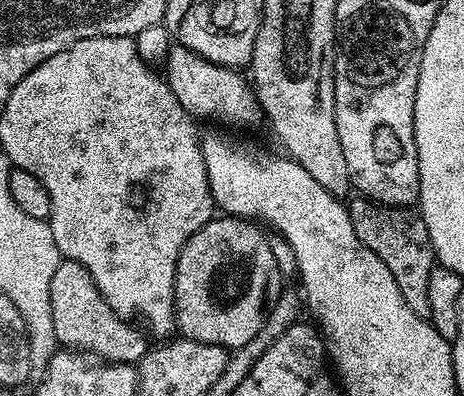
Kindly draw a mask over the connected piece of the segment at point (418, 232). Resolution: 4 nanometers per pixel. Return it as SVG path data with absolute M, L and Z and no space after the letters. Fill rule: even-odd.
M366 198L350 201L349 211L357 238L361 238L361 242L369 246L369 250L373 250L385 266L389 266L389 274L393 274L393 279L397 281L401 298L405 298L409 310L418 316L429 317L429 274L437 267L437 261L422 215L410 207L391 208Z

